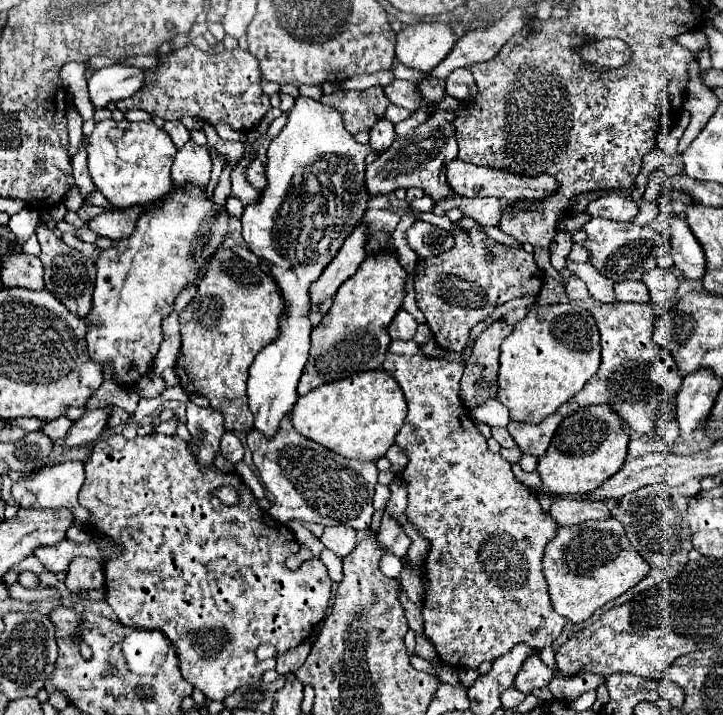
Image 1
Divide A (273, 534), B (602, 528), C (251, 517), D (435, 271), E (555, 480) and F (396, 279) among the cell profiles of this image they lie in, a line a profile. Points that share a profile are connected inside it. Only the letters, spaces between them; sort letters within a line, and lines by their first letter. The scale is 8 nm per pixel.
A C
B
D
E
F

